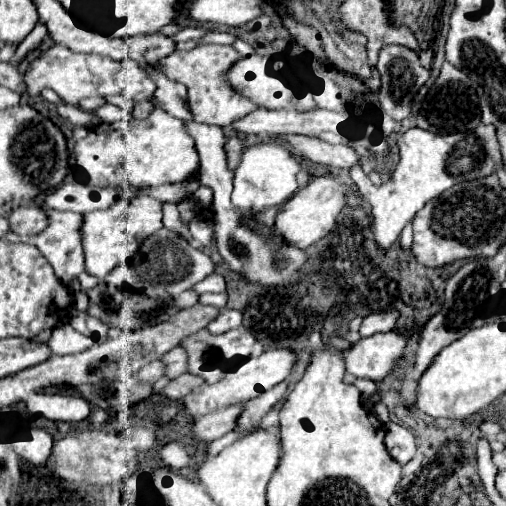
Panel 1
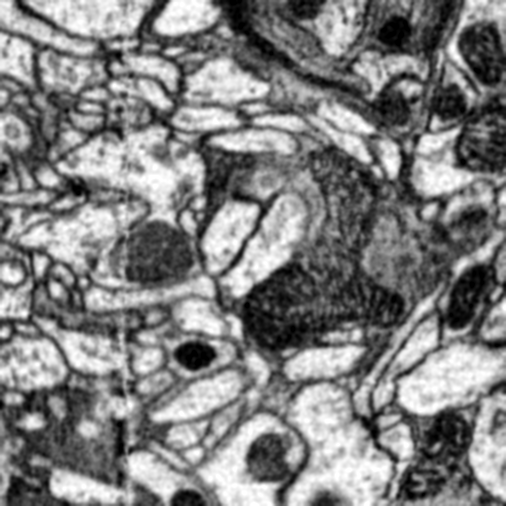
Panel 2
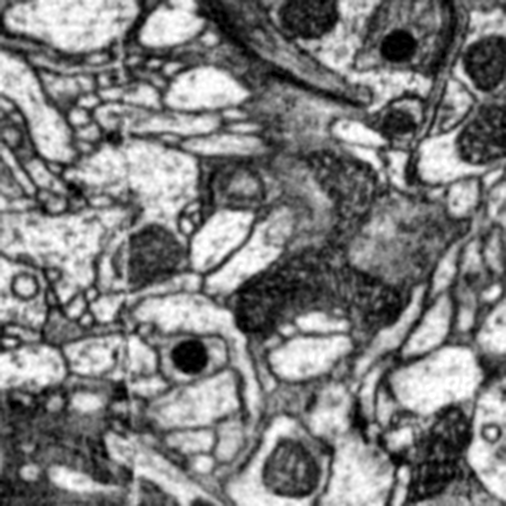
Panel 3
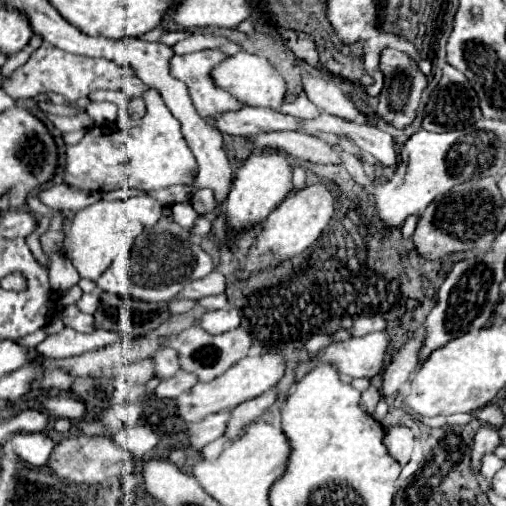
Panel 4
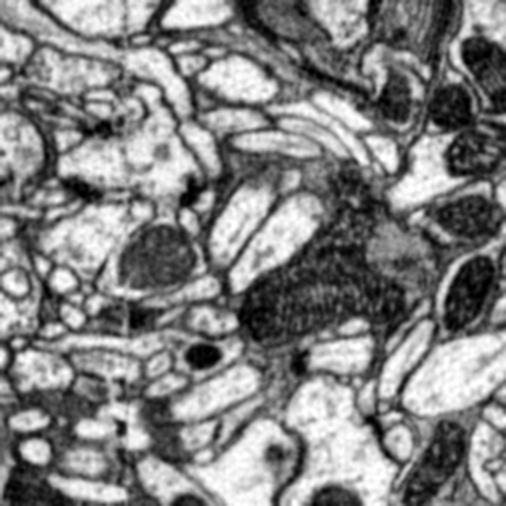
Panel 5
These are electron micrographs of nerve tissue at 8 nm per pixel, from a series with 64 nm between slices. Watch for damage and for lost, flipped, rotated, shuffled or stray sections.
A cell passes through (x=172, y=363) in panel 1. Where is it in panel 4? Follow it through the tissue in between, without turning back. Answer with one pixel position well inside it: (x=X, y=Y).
(x=167, y=364)

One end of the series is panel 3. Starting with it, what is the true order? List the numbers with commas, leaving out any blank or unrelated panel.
3, 2, 5, 4, 1

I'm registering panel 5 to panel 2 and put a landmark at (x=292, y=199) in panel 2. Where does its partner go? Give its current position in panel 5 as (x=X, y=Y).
(x=300, y=200)

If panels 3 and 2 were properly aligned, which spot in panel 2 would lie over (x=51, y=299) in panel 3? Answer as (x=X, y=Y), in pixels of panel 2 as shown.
(x=38, y=287)

